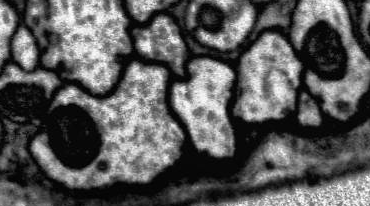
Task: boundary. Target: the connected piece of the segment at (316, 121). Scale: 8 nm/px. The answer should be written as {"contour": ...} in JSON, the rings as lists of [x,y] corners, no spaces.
{"contour":[[[301,88],[299,92],[299,102],[297,102],[297,122],[303,128],[319,128],[323,124],[325,116],[317,104],[317,100],[305,90]]]}

